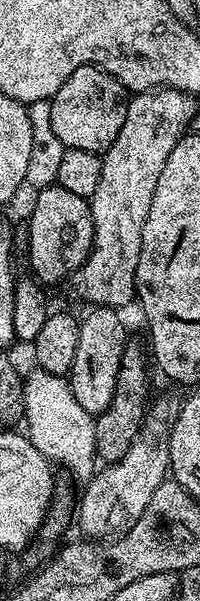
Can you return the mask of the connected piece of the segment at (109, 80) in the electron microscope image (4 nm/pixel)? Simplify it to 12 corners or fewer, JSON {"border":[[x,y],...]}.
{"border":[[79,67],[50,100],[62,146],[103,153],[129,96],[100,67]]}

